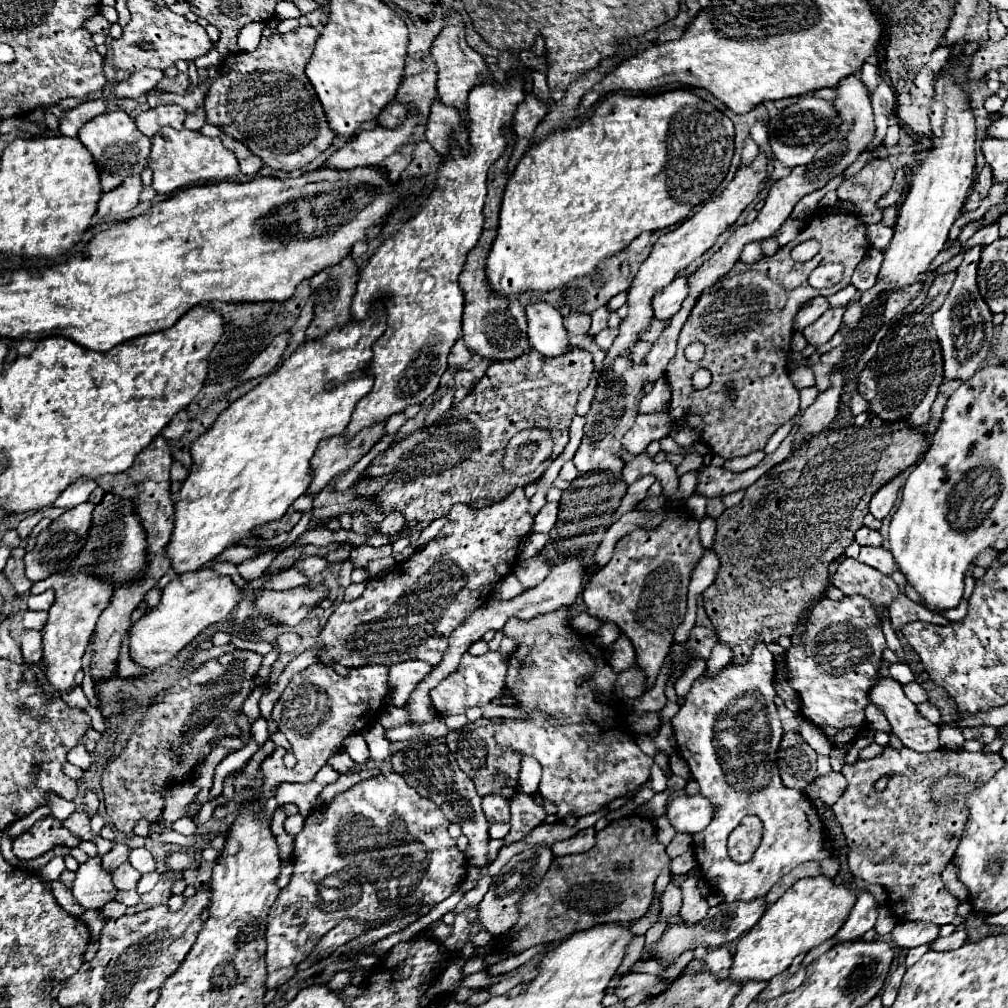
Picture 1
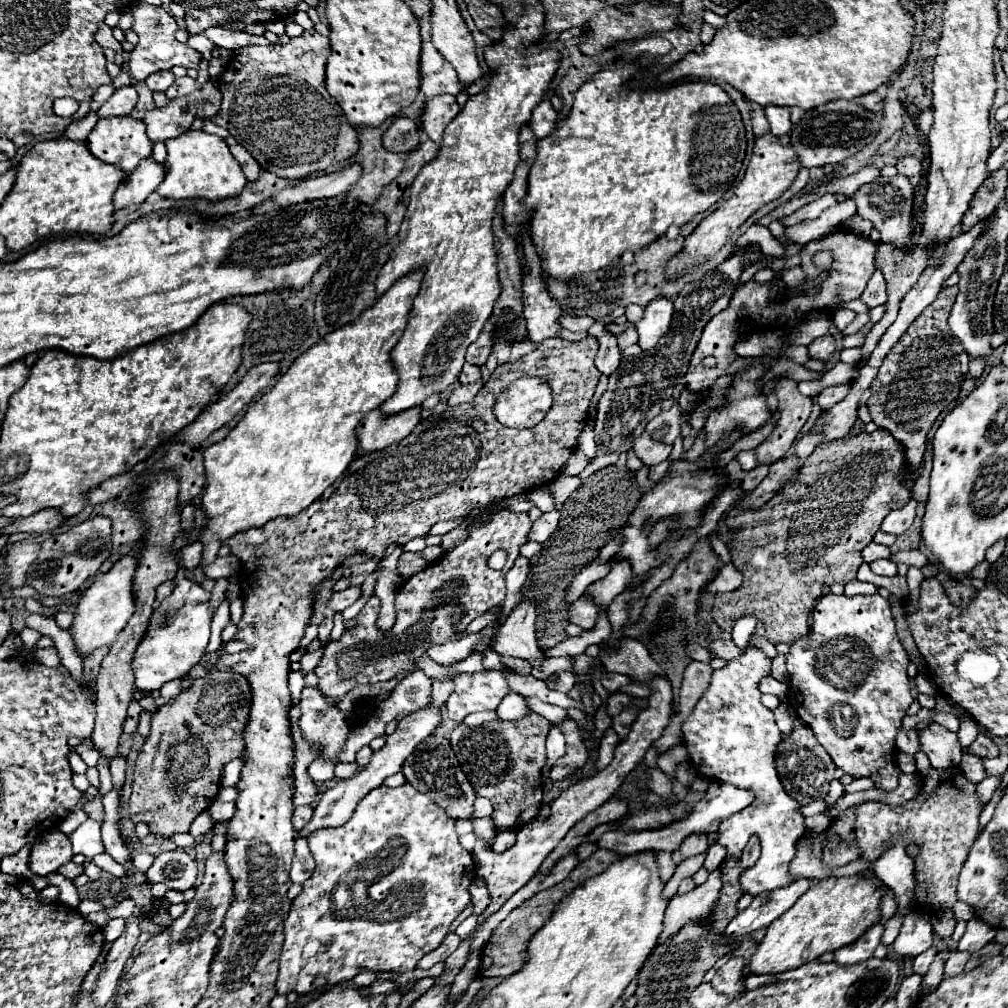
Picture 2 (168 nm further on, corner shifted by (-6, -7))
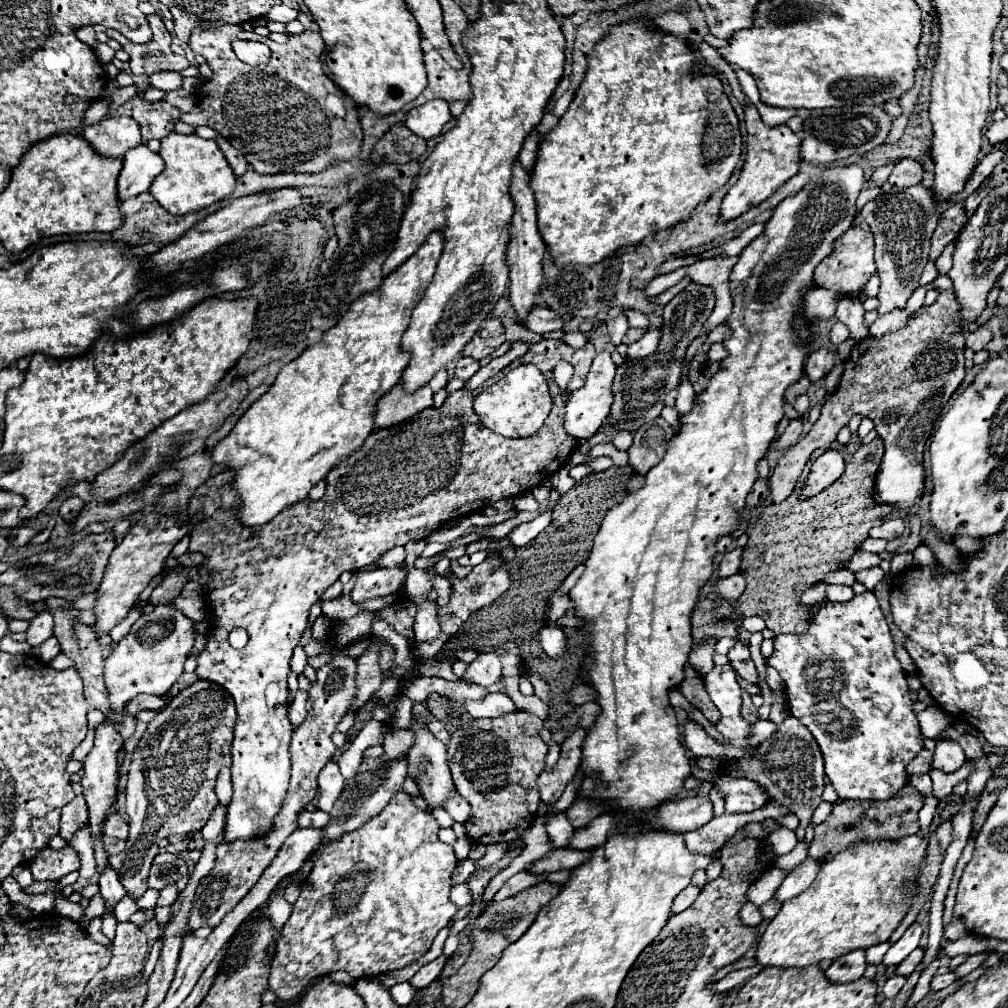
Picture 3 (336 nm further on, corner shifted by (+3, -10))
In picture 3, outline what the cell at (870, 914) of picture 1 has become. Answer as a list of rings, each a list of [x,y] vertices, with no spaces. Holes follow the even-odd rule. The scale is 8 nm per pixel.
[[[851,951],[843,957],[839,957],[827,971],[825,977],[833,983],[851,983],[863,977],[865,973],[865,951]]]

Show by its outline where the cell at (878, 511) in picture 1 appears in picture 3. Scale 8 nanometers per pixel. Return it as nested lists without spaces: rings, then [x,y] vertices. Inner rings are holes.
[[[891,519],[891,521],[885,521],[883,525],[879,527],[873,527],[869,531],[869,537],[875,537],[875,539],[895,539],[895,537],[901,537],[903,535],[903,529],[905,529],[905,523],[903,519]]]

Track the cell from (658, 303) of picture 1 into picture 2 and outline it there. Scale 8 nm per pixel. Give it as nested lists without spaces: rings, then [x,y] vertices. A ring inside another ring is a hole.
[[[656,298],[644,308],[644,318],[636,324],[640,336],[638,344],[642,350],[656,346],[656,342],[668,332],[668,326],[672,322],[672,306],[674,302],[670,298]]]

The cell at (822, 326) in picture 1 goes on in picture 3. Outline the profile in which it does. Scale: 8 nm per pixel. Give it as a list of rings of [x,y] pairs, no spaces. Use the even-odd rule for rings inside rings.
[[[817,349],[807,357],[807,365],[805,365],[805,375],[815,383],[819,379],[823,379],[825,375],[829,375],[829,371],[843,363],[845,357],[841,357],[837,351],[829,351],[829,349]]]

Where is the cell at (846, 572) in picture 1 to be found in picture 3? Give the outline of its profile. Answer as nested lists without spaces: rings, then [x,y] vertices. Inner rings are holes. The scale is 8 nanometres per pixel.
[[[829,585],[825,591],[829,601],[851,601],[851,597],[855,595],[851,587],[847,585]]]

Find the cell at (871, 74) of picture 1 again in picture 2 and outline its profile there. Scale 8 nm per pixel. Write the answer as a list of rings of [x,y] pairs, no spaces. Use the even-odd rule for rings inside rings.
[[[824,194],[824,196],[820,196],[818,200],[802,206],[802,208],[796,210],[794,214],[782,218],[782,224],[784,224],[784,226],[794,226],[794,224],[806,222],[806,220],[814,220],[814,218],[818,218],[826,208],[834,206],[836,202],[838,202],[838,200],[836,200],[836,194]]]

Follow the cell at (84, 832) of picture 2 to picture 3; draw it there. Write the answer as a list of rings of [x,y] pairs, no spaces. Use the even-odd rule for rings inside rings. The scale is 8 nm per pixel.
[[[107,867],[105,873],[101,873],[99,887],[101,887],[99,893],[105,897],[105,911],[113,911],[113,907],[125,897],[125,889],[123,889],[117,873],[111,867]]]

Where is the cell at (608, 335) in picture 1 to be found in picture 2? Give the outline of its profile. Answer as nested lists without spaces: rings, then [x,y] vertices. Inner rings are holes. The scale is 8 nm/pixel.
[[[630,326],[626,332],[622,332],[622,334],[618,336],[618,346],[620,346],[622,352],[624,352],[628,346],[636,344],[636,342],[638,342],[638,334],[636,334],[636,328],[634,328],[634,326]]]

